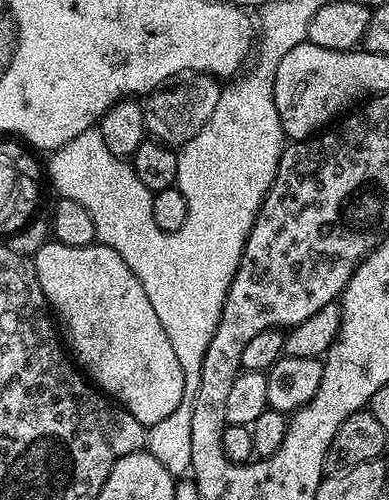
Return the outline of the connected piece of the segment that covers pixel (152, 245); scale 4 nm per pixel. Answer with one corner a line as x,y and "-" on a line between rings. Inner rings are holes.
238,79
231,80
223,88
208,123
204,123
204,127
200,127
200,131
196,131
196,135
192,135
192,139
188,139
188,143
181,146
178,153
176,188
184,195
188,215
184,227
180,227
175,233
165,233
163,229
156,227
150,214
150,189
140,183
129,160
108,151
97,128
76,135
76,139
64,143
51,156
54,158
50,161
50,177
59,189
57,192
83,205
88,215
92,215
95,238
109,249
115,249
120,259
128,263
128,267
144,287
144,295
148,295
148,303
152,303
152,311
156,311
160,327
164,327
168,335
172,351
176,351
180,371
184,371
184,395
180,399
180,407
176,407
176,411
172,411
168,419
160,419
160,423
149,426
146,431
145,452
153,455
176,479
185,478
190,473
192,403
200,387
200,369
204,367
204,355
208,351
208,343
212,343
212,335
218,326
228,287
236,275
244,243
252,231
252,223
274,182
283,148
284,134
280,115
277,113
274,125
266,129
266,101
262,101
262,93
246,93
246,89
238,89

